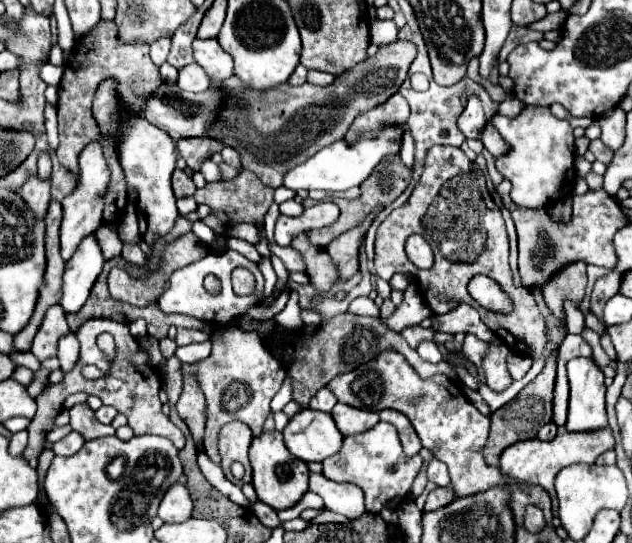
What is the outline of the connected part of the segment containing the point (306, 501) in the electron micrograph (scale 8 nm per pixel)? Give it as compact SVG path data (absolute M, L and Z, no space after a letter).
M307 491L307 493L301 497L301 501L297 501L297 505L293 505L293 509L279 511L279 519L281 519L281 521L295 519L295 517L299 517L305 509L323 509L321 497L317 497L313 491Z

